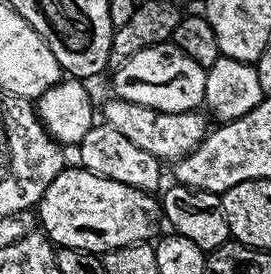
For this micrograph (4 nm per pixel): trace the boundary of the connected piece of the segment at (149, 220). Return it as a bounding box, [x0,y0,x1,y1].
[38,166,158,254]

